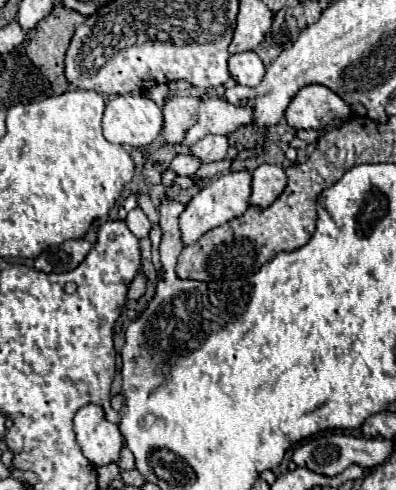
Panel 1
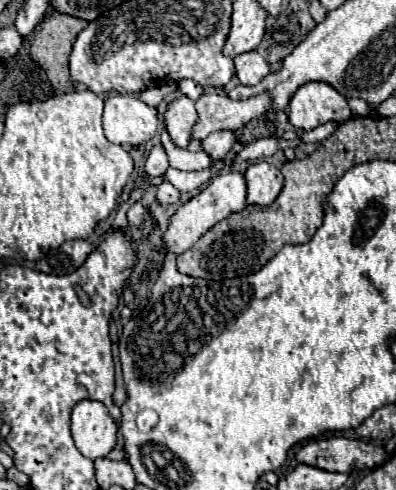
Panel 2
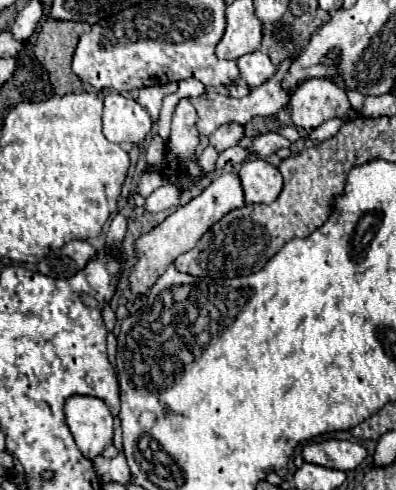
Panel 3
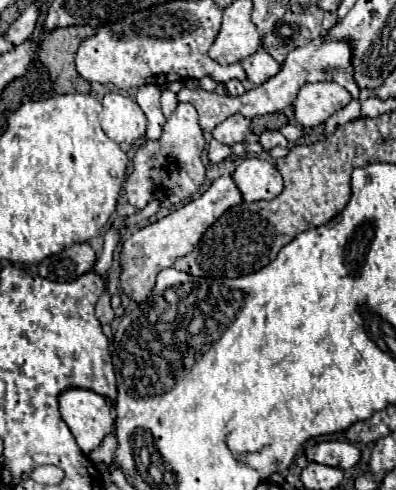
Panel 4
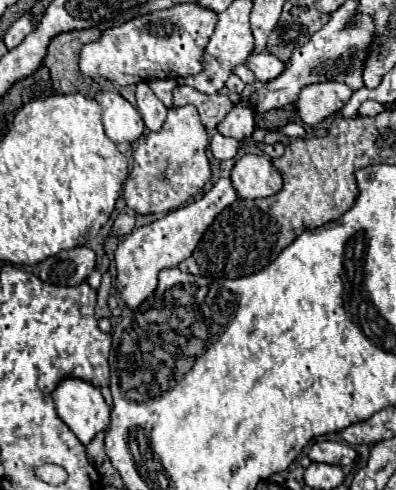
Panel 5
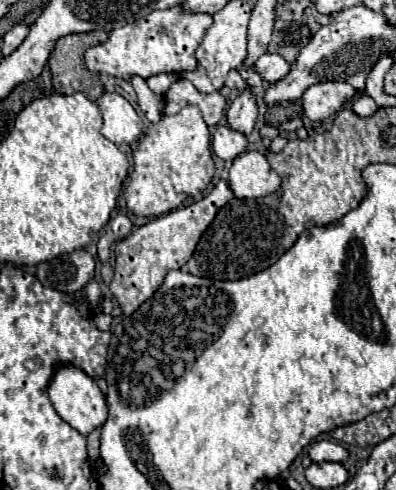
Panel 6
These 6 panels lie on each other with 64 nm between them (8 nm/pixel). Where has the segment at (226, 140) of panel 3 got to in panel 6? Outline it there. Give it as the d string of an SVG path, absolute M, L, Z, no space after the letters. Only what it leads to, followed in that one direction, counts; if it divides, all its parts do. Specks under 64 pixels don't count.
M246 90L230 104L230 108L226 112L226 126L234 132L250 136L250 132L254 130L254 124L256 124L256 116L258 116L256 102L254 102L252 94Z

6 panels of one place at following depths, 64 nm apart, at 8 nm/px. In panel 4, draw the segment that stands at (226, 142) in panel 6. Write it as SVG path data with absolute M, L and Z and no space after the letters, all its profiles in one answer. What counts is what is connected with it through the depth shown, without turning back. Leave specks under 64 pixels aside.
M212 140L212 142L210 142L208 160L210 160L212 164L218 164L218 162L222 162L222 160L224 160L228 154L230 154L230 146L226 146L226 144L220 144L218 140Z

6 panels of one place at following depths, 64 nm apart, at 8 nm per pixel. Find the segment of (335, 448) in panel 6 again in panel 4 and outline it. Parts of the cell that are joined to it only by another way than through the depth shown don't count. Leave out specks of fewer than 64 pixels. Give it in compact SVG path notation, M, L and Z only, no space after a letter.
M320 442L314 446L306 448L306 458L308 462L324 464L324 466L334 466L340 470L352 468L360 460L362 452L350 444L350 442Z

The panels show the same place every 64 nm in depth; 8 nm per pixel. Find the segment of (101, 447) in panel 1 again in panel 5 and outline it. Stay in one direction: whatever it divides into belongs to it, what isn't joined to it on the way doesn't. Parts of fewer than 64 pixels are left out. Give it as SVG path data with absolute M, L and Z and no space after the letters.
M62 380L54 390L58 416L68 424L76 438L88 446L98 432L110 426L110 408L98 388L84 380Z

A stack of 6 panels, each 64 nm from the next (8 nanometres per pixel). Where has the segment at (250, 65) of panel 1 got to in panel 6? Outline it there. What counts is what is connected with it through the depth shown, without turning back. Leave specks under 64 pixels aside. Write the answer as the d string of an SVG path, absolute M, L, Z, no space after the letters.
M264 54L254 62L254 70L262 76L262 80L276 82L290 72L290 64L278 54Z

